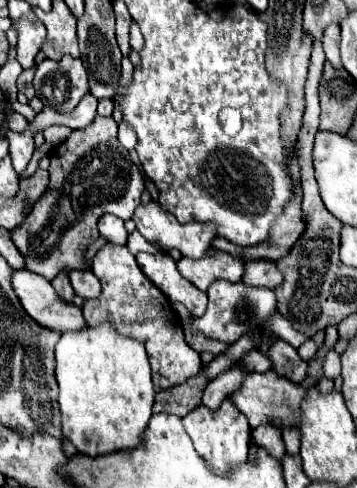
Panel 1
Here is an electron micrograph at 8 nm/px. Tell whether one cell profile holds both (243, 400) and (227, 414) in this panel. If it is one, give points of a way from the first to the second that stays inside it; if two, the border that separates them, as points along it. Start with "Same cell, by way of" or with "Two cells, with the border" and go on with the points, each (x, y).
Two cells, with the border (228, 399), (232, 401), (232, 404), (240, 412), (244, 413), (251, 429)

